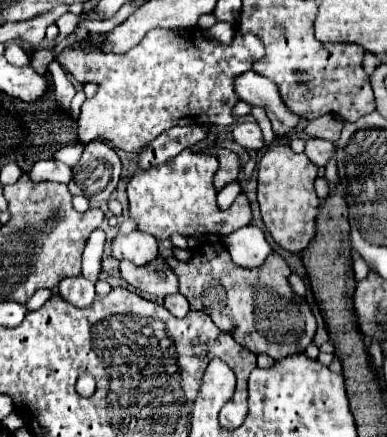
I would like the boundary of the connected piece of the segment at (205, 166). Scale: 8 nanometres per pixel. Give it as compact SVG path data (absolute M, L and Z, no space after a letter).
M185 148L179 156L165 162L163 166L155 166L151 170L135 172L135 176L127 184L127 196L129 196L131 216L137 220L137 228L153 234L157 240L169 240L173 234L181 234L185 238L205 234L205 232L227 236L227 234L247 226L251 220L251 208L249 208L249 200L243 192L235 198L235 202L227 210L221 210L217 206L217 190L213 186L213 174L215 172L217 172L217 156L213 156L213 154L209 156L209 154L197 152L193 148Z

